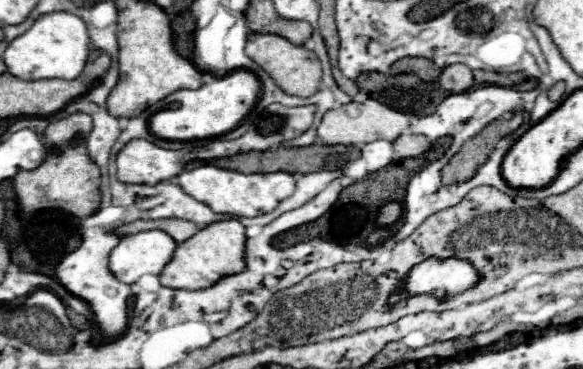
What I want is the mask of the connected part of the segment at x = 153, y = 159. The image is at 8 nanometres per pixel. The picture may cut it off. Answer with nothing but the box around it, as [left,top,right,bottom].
[118,140,189,184]

